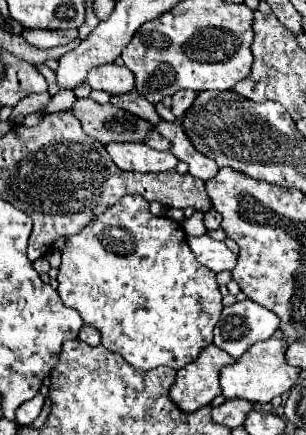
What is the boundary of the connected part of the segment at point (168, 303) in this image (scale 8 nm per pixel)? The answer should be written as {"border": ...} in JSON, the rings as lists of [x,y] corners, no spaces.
{"border":[[[124,195],[104,215],[90,221],[80,233],[68,237],[58,267],[58,283],[62,303],[76,309],[86,325],[100,331],[102,345],[142,371],[160,365],[182,369],[192,363],[204,347],[212,345],[212,331],[224,307],[216,275],[196,261],[188,249],[182,225],[170,217],[152,215],[150,203],[134,195]]]}

